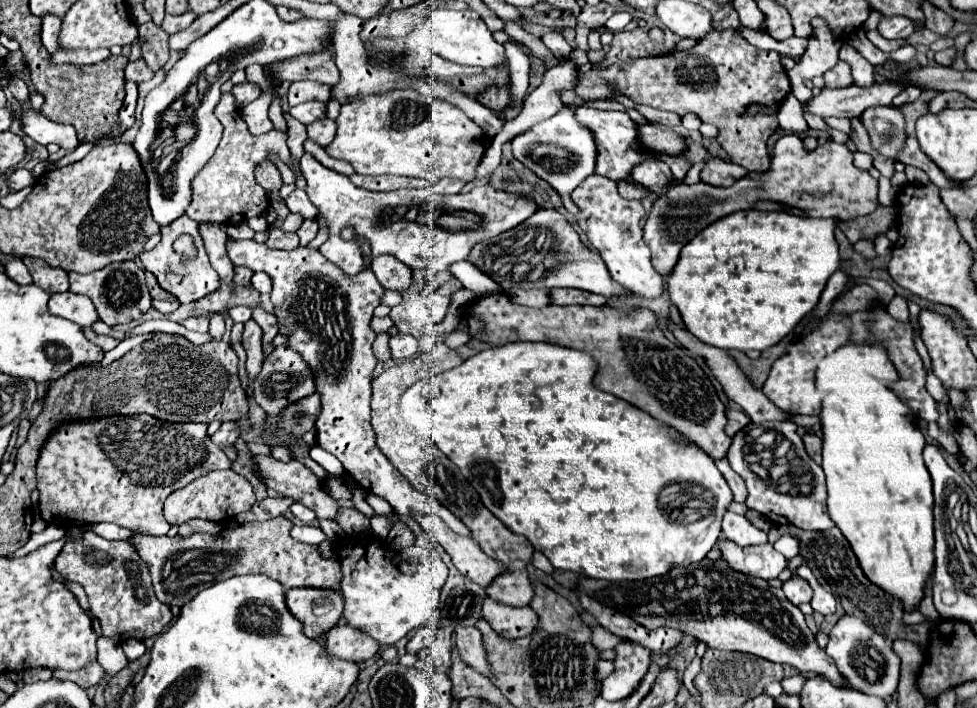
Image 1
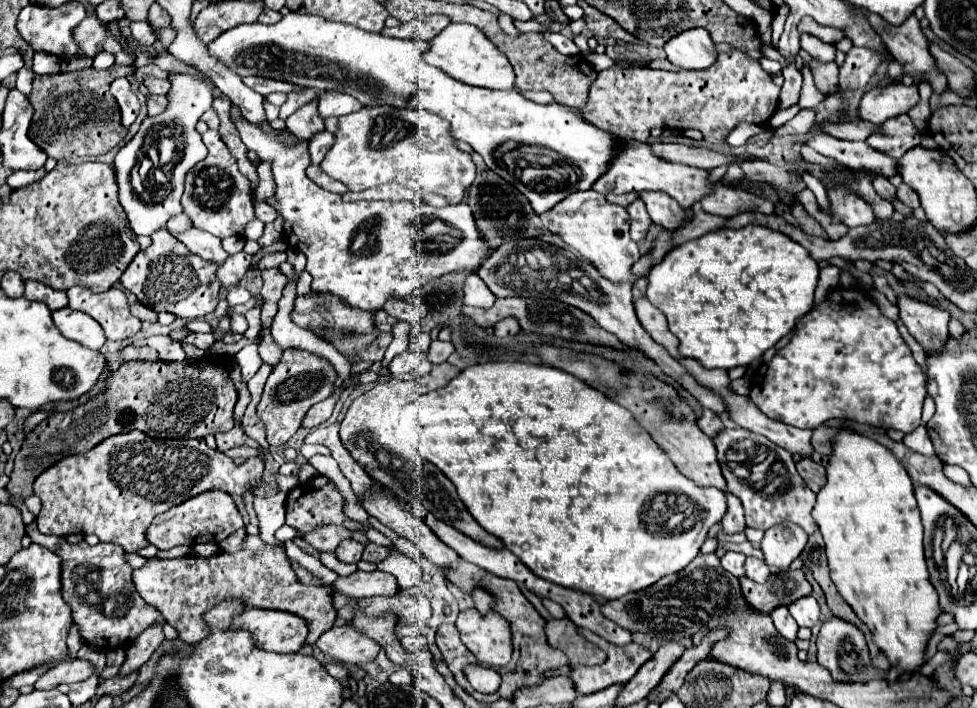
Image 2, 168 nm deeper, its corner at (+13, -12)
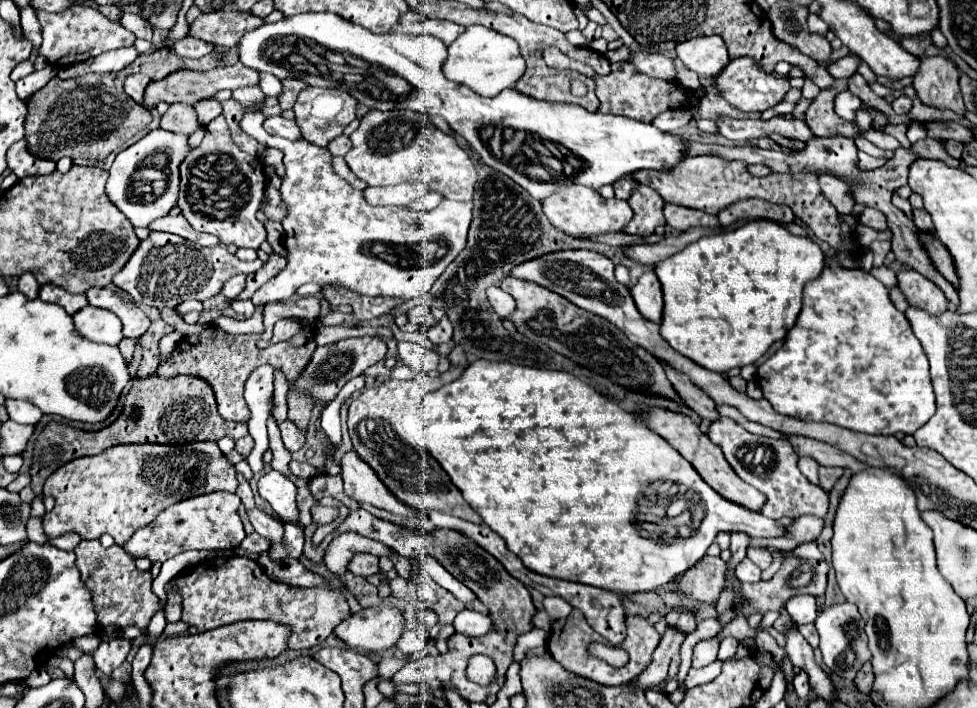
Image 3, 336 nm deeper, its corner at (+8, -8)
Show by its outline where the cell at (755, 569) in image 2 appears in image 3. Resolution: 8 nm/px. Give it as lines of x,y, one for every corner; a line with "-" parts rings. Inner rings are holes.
760,547
760,549
748,549
748,559
752,559
762,571
768,569
770,563
772,563
772,555
770,555
770,551
764,549
764,547

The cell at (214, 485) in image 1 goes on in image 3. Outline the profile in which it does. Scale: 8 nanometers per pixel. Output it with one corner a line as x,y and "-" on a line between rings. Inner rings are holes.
206,493
180,501
164,509
148,527
132,535
124,549
132,557
148,557
164,563
166,559
188,549
236,549
246,537
242,519
238,515
240,497
236,493

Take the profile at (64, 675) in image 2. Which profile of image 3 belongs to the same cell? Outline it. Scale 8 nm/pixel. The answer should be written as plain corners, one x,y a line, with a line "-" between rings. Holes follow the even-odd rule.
118,637
118,639
112,639
112,641
103,641
92,656
95,666
102,673
110,675
126,659
128,651
130,651
130,641

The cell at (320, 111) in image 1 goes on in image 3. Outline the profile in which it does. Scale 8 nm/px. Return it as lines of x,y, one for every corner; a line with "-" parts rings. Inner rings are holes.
306,87
296,99
294,113
296,113
296,123
302,131
302,137
314,145
326,147
328,141
338,137
344,131
344,127
356,117
356,99
350,97
346,91

